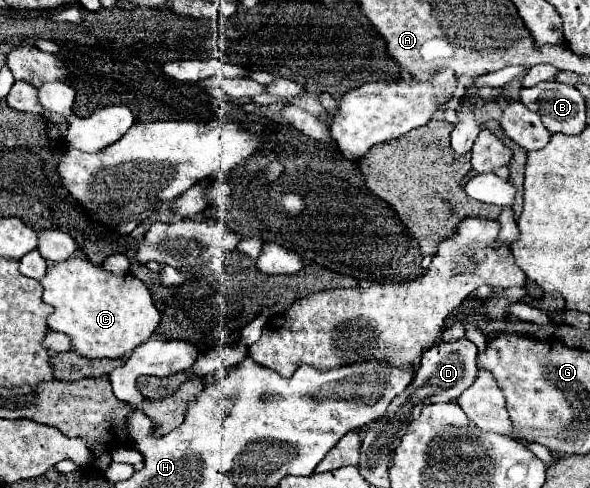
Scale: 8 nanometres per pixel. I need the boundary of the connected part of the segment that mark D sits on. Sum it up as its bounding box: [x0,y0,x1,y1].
[362,339,478,463]

